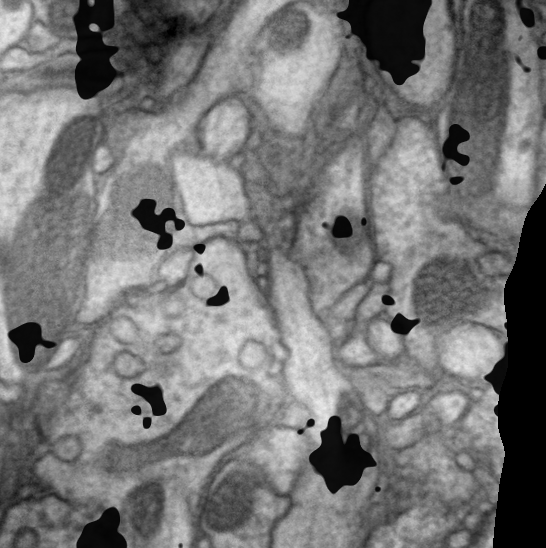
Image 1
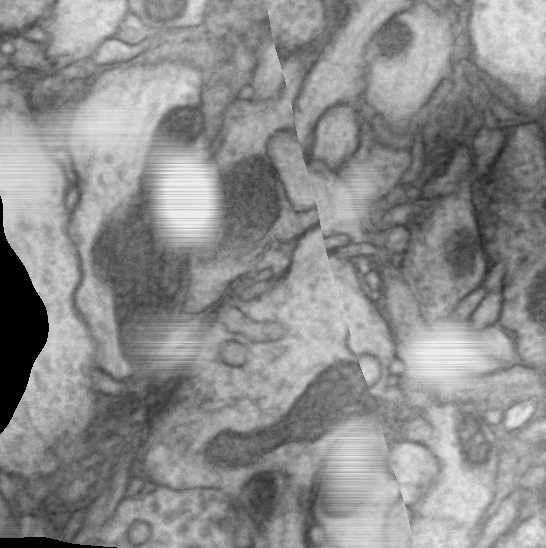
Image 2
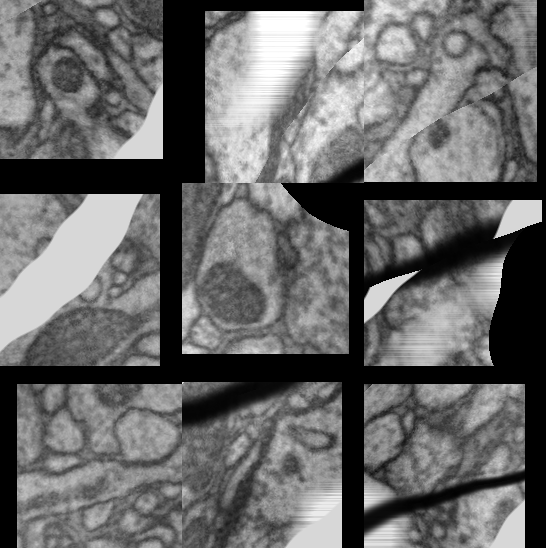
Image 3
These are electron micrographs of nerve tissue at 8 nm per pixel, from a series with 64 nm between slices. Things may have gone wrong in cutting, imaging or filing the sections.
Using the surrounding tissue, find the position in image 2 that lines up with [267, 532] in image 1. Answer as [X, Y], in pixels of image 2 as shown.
[381, 516]

